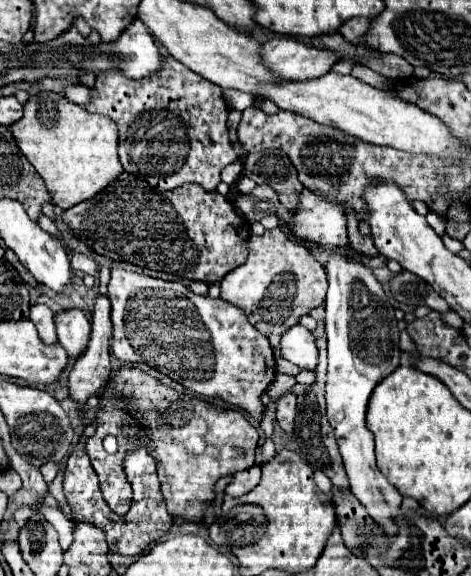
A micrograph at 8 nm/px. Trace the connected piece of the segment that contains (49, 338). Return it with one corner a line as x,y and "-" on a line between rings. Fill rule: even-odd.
33,305
29,319
35,323
39,337
45,343
49,343
49,345
57,343
57,333
55,333
55,325
53,325
53,311
47,305

